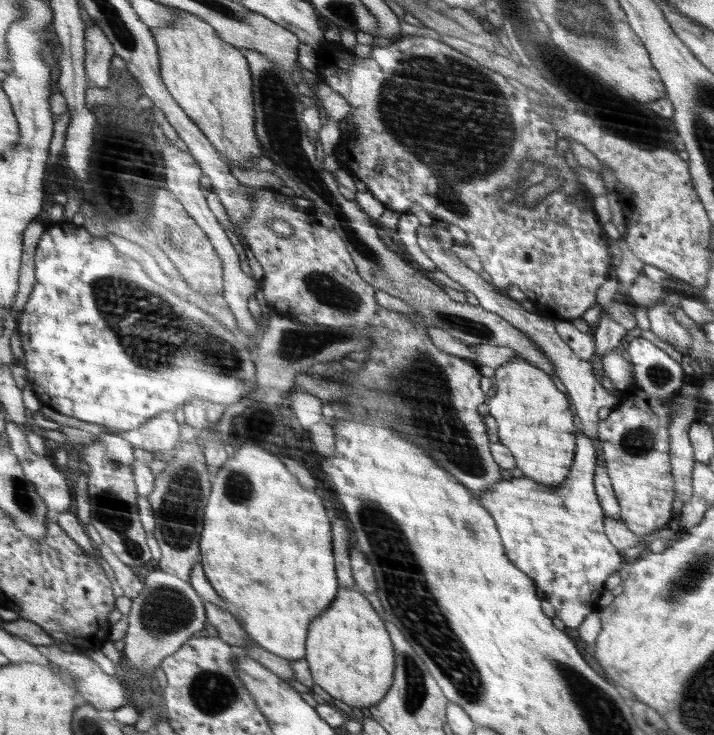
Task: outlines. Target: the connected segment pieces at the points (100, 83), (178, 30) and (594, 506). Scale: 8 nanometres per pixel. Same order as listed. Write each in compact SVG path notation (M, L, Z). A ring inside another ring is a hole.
M93 19L87 27L87 75L90 87L106 89L110 86L116 55L115 44Z
M169 5L167 7L175 12L175 20L170 26L164 28L152 27L152 32L159 45L159 68L168 93L175 98L175 102L200 128L204 136L207 136L217 153L228 157L231 168L248 170L248 161L262 156L262 149L259 137L254 132L254 112L250 106L254 84L250 78L251 70L248 70L247 57L238 48L222 41L216 30L200 17L179 8Z
M576 431L578 450L571 472L563 484L546 486L532 478L516 478L516 480L500 479L493 484L488 492L480 496L484 500L484 508L496 516L496 524L500 524L500 536L504 536L504 548L508 548L508 556L512 556L512 564L516 568L532 576L536 587L540 588L554 608L556 617L564 622L566 627L578 628L582 620L598 606L600 594L604 590L604 582L616 573L622 564L615 545L606 533L606 513L599 503L599 495L595 492L595 466L600 460L599 452L591 438L584 432Z

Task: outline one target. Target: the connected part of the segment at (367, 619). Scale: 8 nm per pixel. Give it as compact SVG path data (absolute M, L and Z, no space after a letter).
M339 587L336 604L332 604L316 624L312 624L312 636L307 636L305 659L313 684L351 708L378 705L393 681L395 658L388 631L370 602L354 587Z

